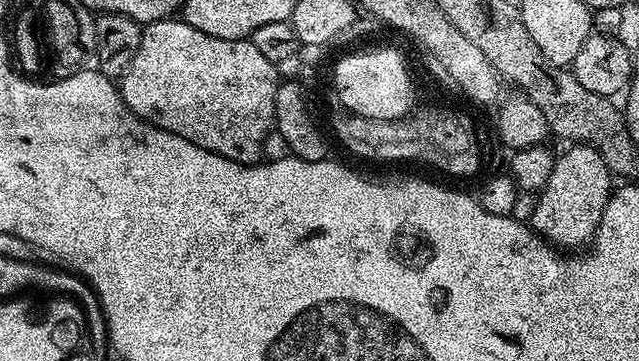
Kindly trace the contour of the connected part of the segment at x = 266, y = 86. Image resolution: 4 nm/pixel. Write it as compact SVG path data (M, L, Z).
M164 19L143 25L137 55L133 55L117 84L124 103L142 121L158 125L173 135L181 135L181 139L189 139L197 147L225 159L253 165L264 156L263 144L273 133L275 96L280 80L276 66L265 59L257 47L253 47L250 39L217 39L213 35L205 35L205 31L197 31L197 27L189 27L189 23L182 19Z

